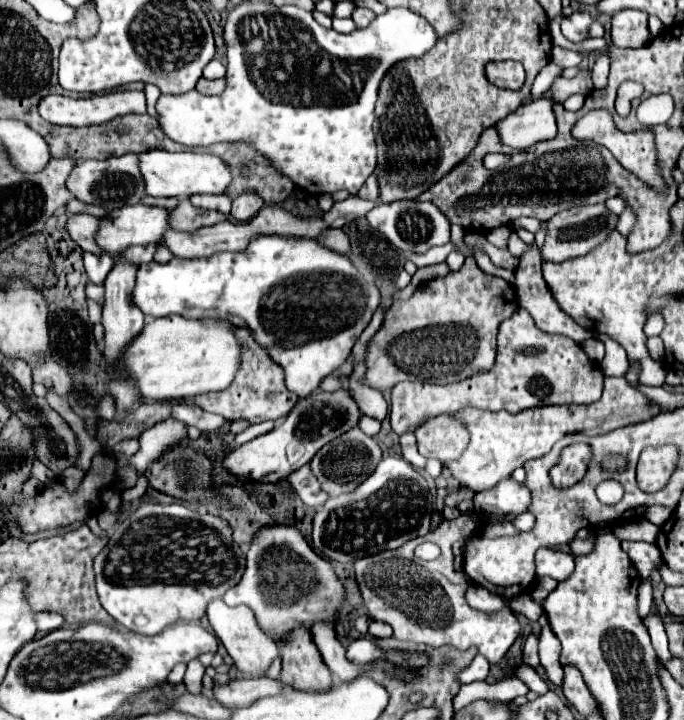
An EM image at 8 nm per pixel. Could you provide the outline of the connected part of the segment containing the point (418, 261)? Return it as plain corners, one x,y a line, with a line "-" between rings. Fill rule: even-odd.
449,242
446,245
441,246
441,248
439,248
439,246
437,246
437,248
431,248
431,250
425,252
425,254
411,254
409,260
411,260
415,266
423,268
423,266
431,266
431,264
443,262
443,260
447,258
447,254
453,250
454,246

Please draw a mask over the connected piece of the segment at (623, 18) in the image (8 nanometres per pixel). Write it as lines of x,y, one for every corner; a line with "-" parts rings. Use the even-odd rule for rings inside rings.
621,10
611,22
611,42
619,48
639,48
649,42
647,14
639,10

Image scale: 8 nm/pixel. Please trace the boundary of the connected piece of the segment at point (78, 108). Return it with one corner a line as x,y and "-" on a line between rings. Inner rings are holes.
119,90
91,98
47,96
39,104
39,114
59,126
91,126
103,124
111,118
133,114
133,90

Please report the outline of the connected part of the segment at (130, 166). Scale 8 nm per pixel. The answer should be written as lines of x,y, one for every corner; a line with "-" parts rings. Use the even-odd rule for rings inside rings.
125,154
119,158
107,158
107,160
85,160
77,164
67,178
67,190
71,192
73,198
107,210
115,210
127,204
137,204
145,194
145,186
139,174
135,154

